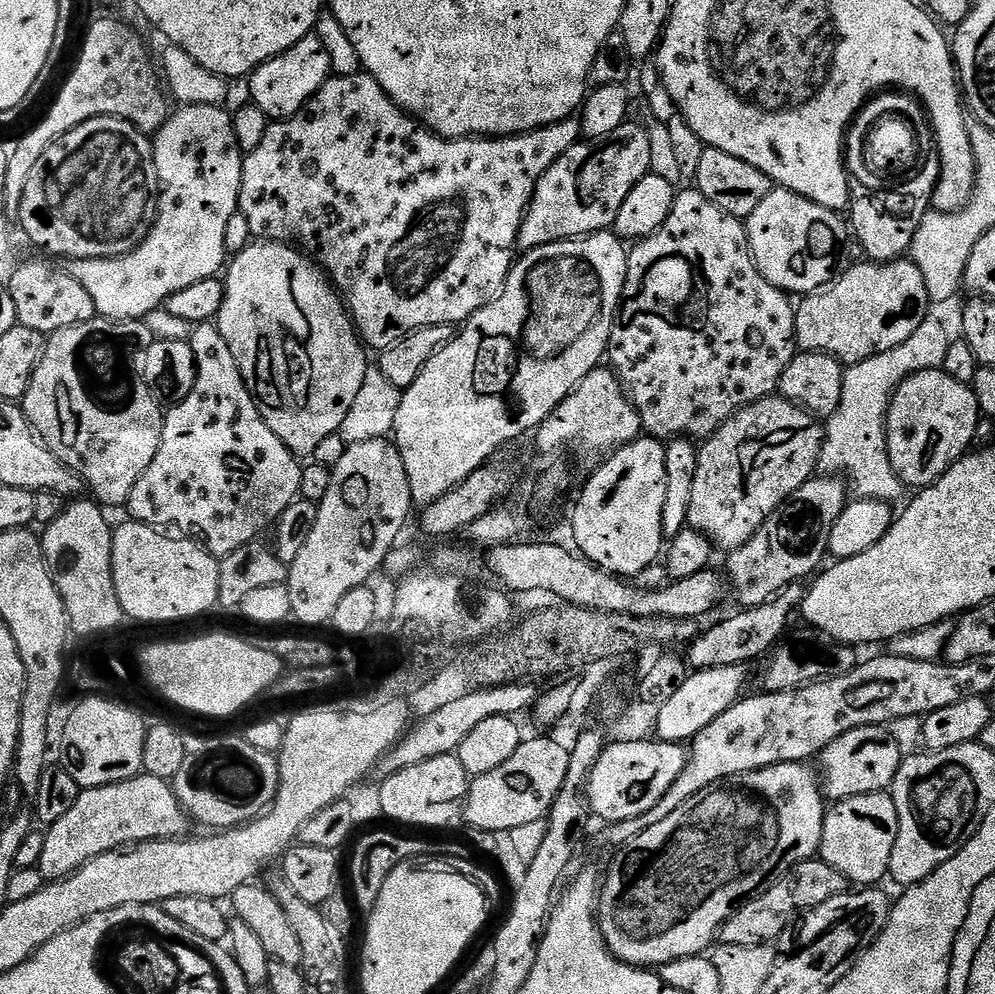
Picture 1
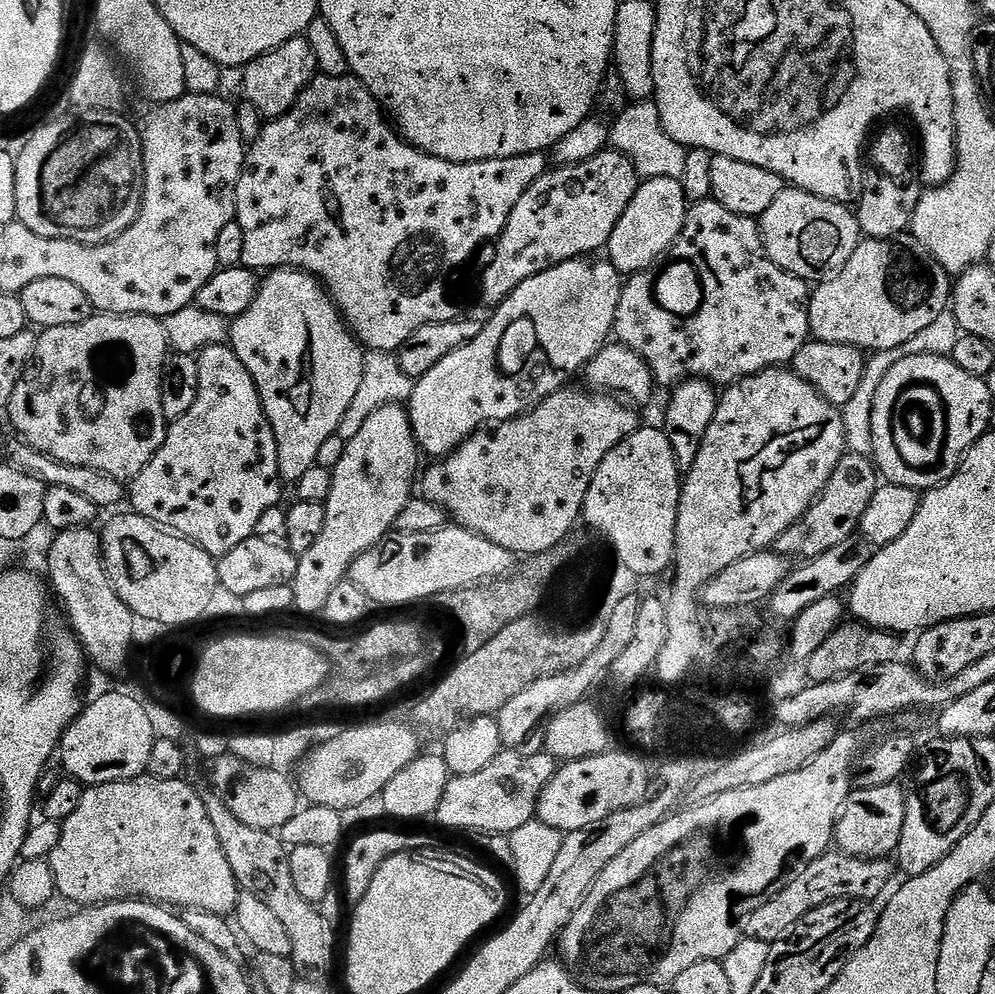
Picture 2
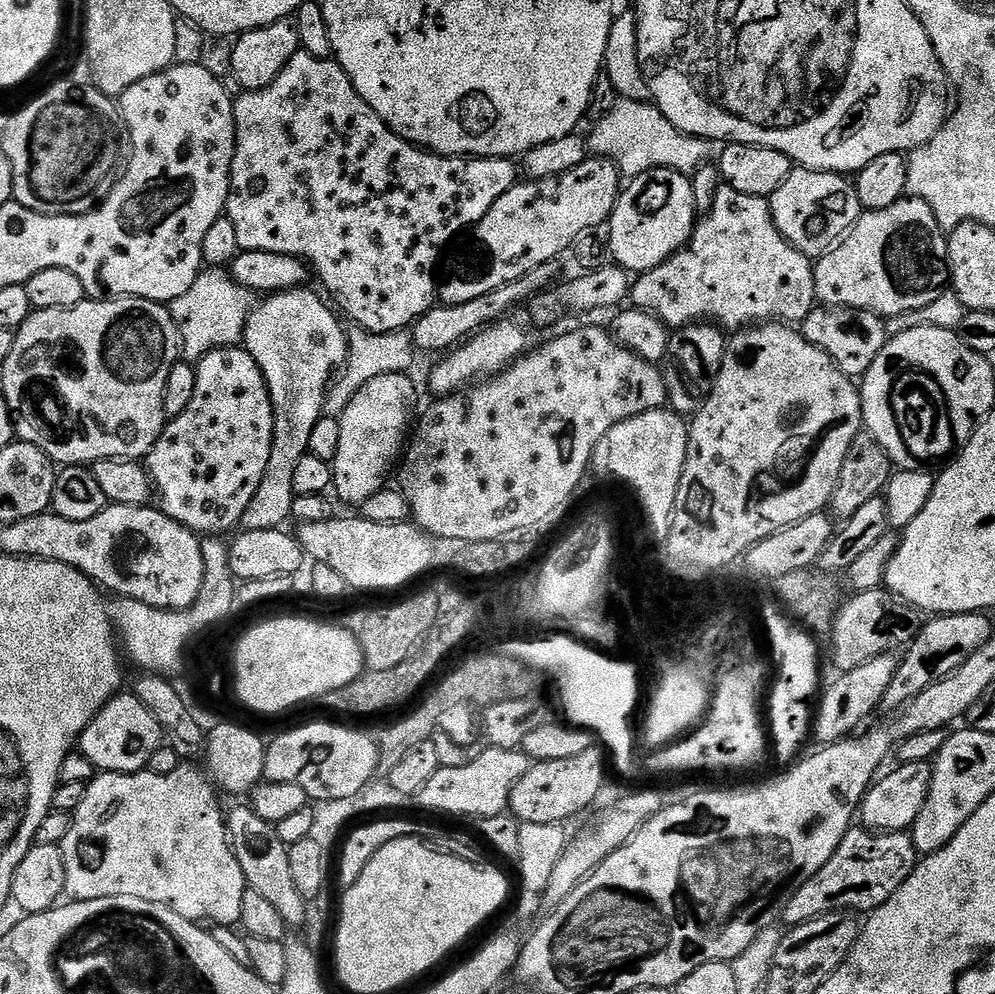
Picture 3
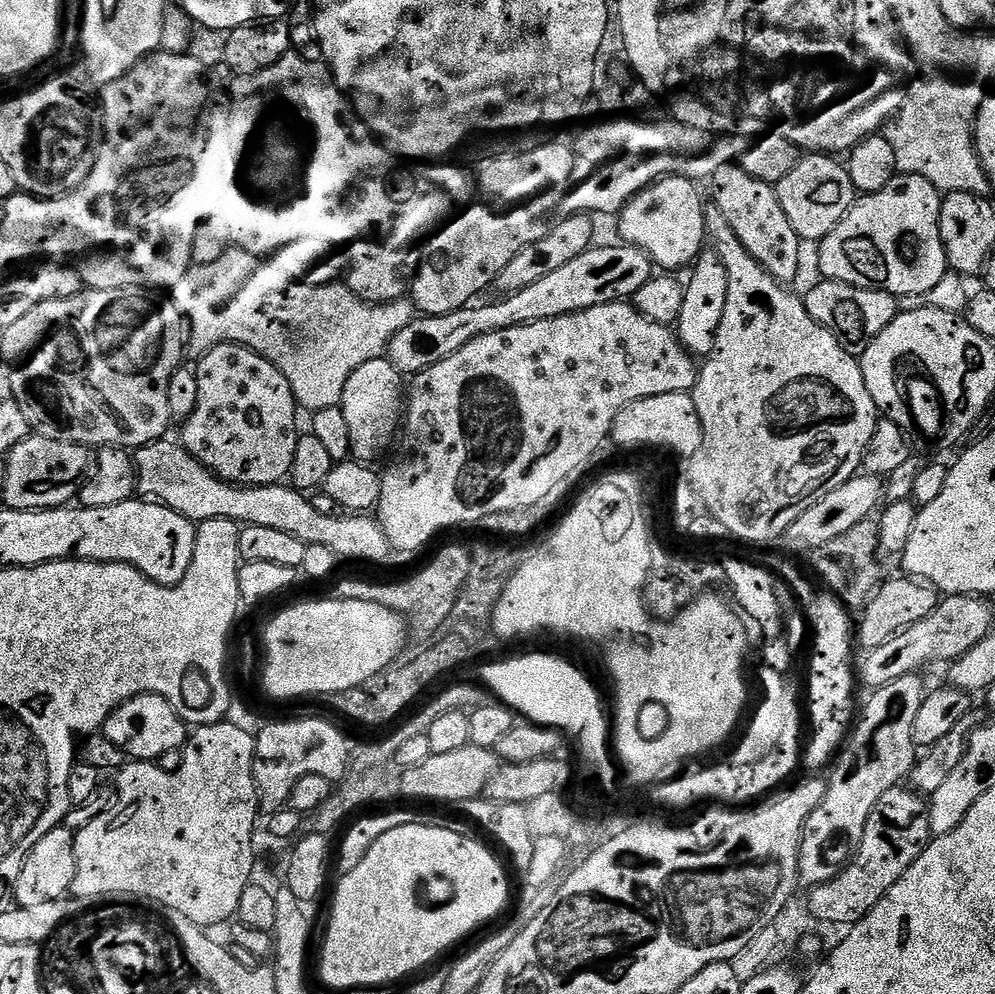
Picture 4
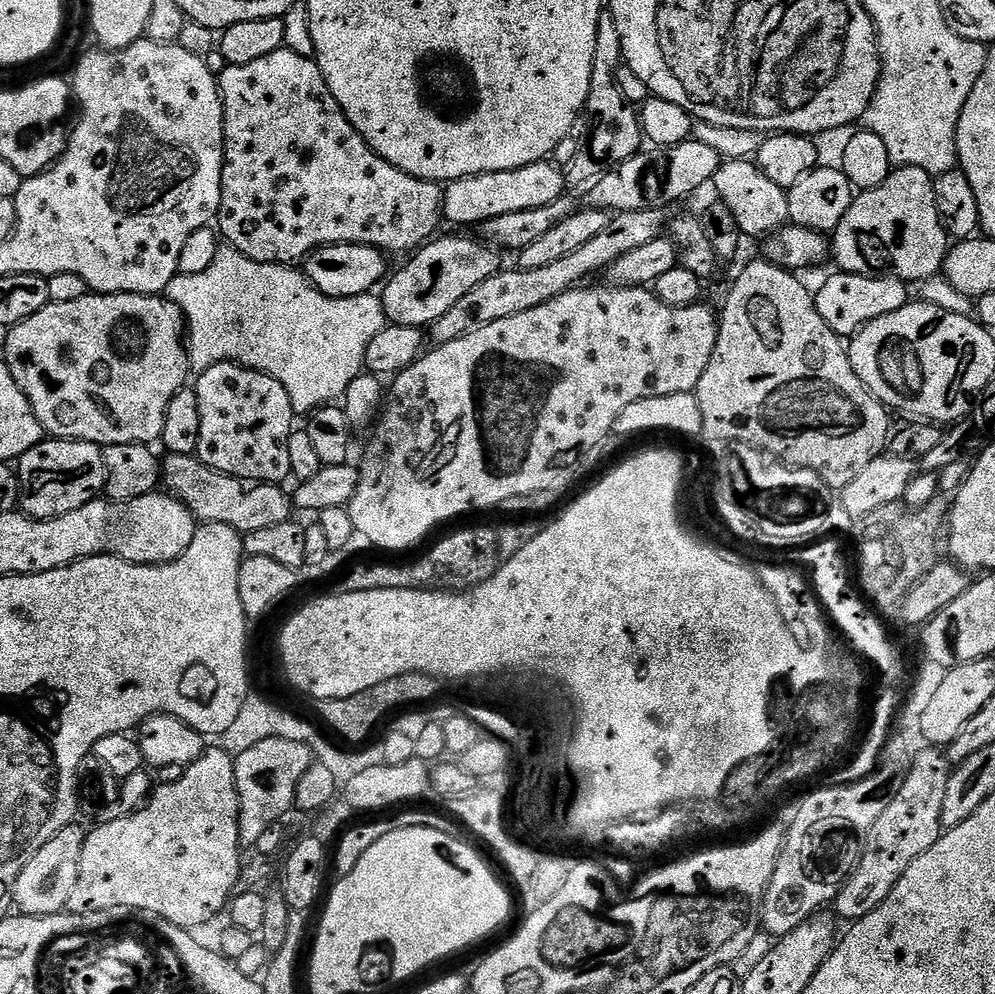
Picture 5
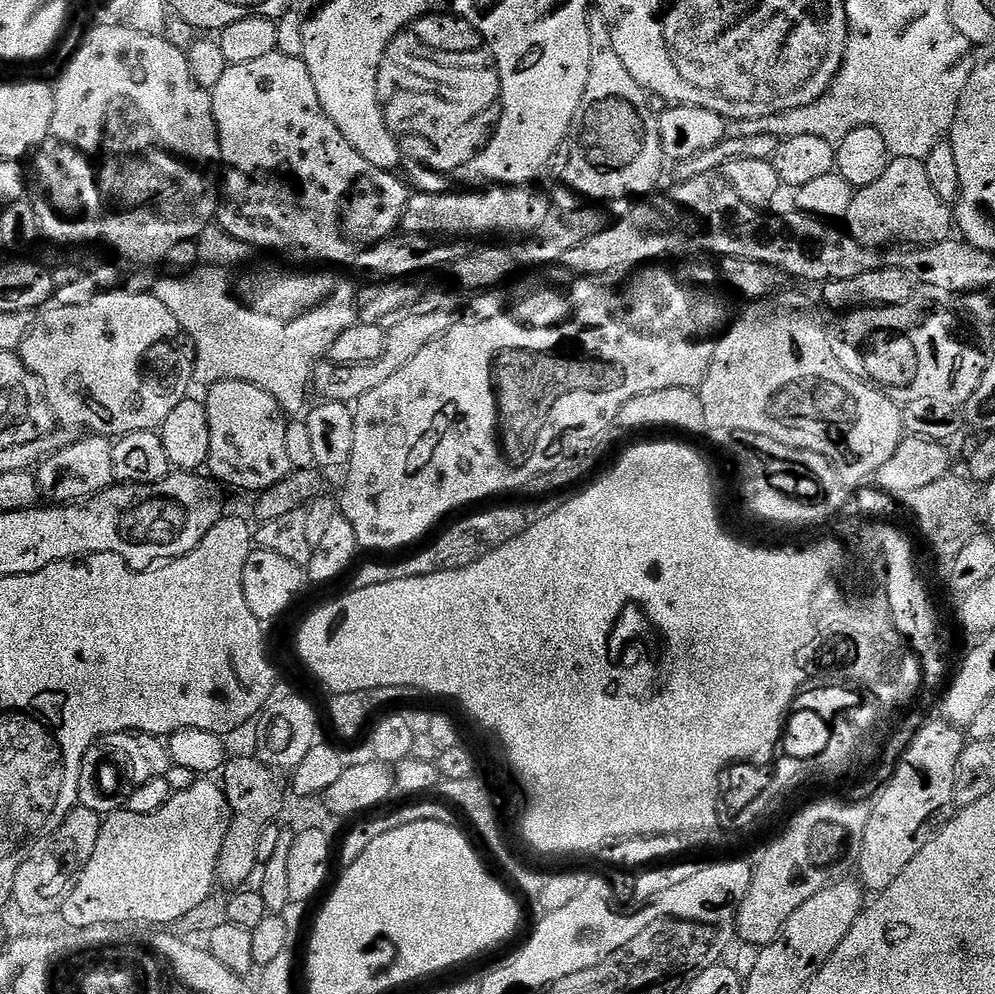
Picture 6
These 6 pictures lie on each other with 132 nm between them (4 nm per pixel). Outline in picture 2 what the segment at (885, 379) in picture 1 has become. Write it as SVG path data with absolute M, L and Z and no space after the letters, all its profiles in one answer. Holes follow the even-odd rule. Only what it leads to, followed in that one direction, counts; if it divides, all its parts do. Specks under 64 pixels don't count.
M945 310L938 318L934 318L934 322L930 322L930 326L926 326L926 330L922 330L918 334L914 334L914 338L906 341L901 348L895 348L889 352L875 353L864 365L864 376L858 382L858 388L854 390L854 396L850 398L850 402L846 402L842 406L842 415L844 417L844 439L847 447L851 451L868 456L872 450L872 402L874 394L885 373L890 370L890 366L894 366L894 362L898 362L901 356L923 356L925 354L951 354L954 350L954 344L958 335L958 325L956 317L951 311Z

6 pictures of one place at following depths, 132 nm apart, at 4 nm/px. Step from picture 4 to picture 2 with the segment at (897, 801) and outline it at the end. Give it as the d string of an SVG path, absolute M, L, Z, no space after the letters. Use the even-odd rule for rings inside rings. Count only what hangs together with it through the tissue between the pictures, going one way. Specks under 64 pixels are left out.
M839 850L825 852L814 862L803 865L799 869L801 872L797 871L782 891L766 902L766 906L758 906L758 910L750 914L744 923L745 937L757 945L771 946L779 940L785 940L792 933L792 927L805 914L821 908L829 900L875 901L875 896L888 884L886 865L884 860L860 860L857 856L847 856Z

